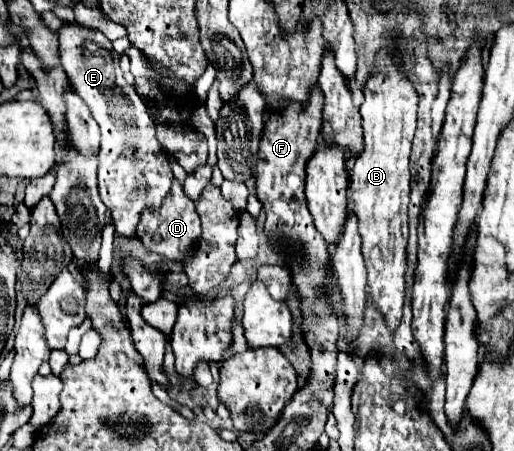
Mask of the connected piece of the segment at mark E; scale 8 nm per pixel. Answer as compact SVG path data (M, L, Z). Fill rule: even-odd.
M64 20L58 36L60 64L68 76L68 82L90 106L102 132L98 166L100 198L112 214L116 232L122 236L134 236L140 214L146 208L158 208L162 198L168 194L172 182L170 164L160 148L160 142L156 140L156 128L146 112L146 106L138 98L134 86L124 80L118 54L112 50L112 42L100 30L80 26L74 20Z

